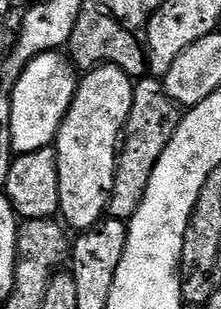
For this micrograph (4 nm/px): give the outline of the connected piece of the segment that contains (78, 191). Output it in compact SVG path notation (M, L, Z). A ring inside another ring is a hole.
M100 64L79 77L70 110L54 141L58 158L59 215L64 216L63 223L69 229L93 228L99 220L105 219L108 199L114 190L116 158L130 114L133 87L133 77L113 64Z

